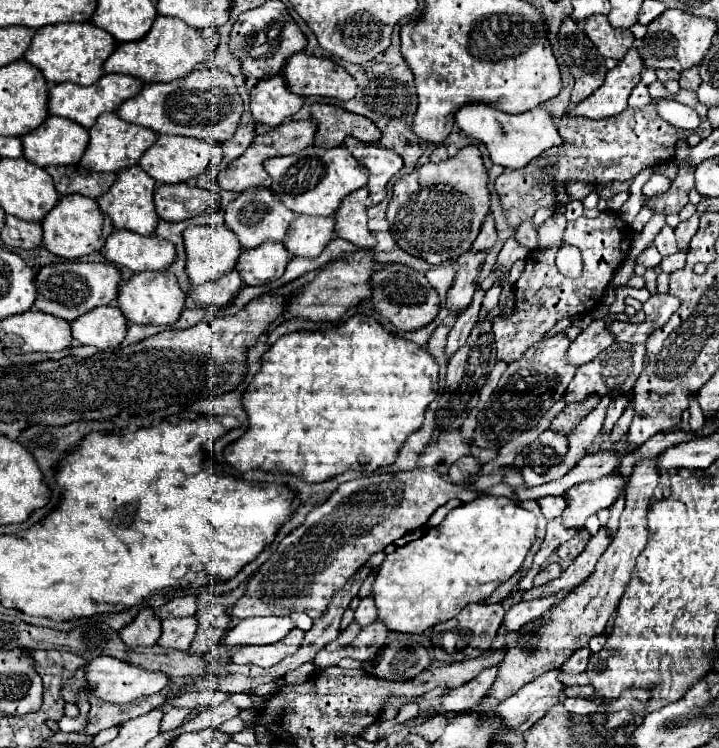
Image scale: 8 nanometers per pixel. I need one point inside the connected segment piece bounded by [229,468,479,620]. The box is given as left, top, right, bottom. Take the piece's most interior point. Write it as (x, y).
(361, 517)

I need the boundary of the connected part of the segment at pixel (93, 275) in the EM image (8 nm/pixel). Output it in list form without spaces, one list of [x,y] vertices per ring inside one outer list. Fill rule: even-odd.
[[[57,262],[47,264],[39,270],[37,284],[37,300],[33,310],[41,310],[73,322],[75,318],[87,314],[97,306],[111,304],[117,296],[117,288],[121,282],[121,272],[113,264],[89,264],[89,262]]]

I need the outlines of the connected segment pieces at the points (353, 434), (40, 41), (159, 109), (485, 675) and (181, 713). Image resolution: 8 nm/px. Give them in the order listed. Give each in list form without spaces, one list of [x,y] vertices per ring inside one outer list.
[[[355,314],[351,316],[347,322],[343,322],[341,326],[337,328],[327,328],[327,330],[315,330],[315,331],[294,331],[291,334],[285,334],[281,336],[265,354],[265,358],[261,360],[261,368],[259,372],[253,376],[251,384],[247,386],[247,390],[243,392],[243,398],[241,398],[241,404],[243,404],[243,410],[249,418],[249,428],[247,432],[231,442],[229,446],[225,446],[223,450],[223,456],[225,460],[239,472],[247,472],[247,470],[265,470],[265,472],[285,472],[285,474],[293,474],[297,478],[303,476],[305,482],[325,482],[325,480],[331,480],[335,478],[337,474],[343,474],[345,470],[353,468],[353,470],[359,470],[359,472],[373,472],[377,470],[379,466],[387,466],[387,464],[393,464],[395,458],[397,458],[397,452],[399,452],[399,446],[405,442],[405,438],[409,434],[413,434],[415,430],[421,428],[423,424],[423,412],[425,408],[435,400],[435,394],[437,394],[437,376],[439,376],[439,366],[437,362],[433,360],[433,356],[421,348],[419,344],[415,342],[407,342],[403,338],[397,338],[393,336],[389,330],[385,330],[373,316],[365,316],[365,314]]]
[[[91,22],[85,24],[49,24],[35,30],[35,36],[25,52],[25,60],[41,70],[47,82],[73,82],[73,84],[93,84],[103,76],[103,62],[115,48],[115,40],[109,32],[93,26]]]
[[[197,68],[173,82],[145,84],[141,92],[129,98],[129,102],[123,102],[115,114],[125,122],[141,124],[157,134],[191,136],[219,144],[233,138],[243,114],[243,102],[229,72],[219,68]]]
[[[493,664],[493,666],[485,668],[471,682],[465,682],[463,686],[449,690],[449,694],[443,698],[443,710],[457,712],[457,714],[473,710],[477,706],[477,702],[487,694],[489,686],[493,684],[493,680],[497,676],[497,668],[499,668],[499,664]]]
[[[163,704],[161,706],[161,712],[163,712],[163,720],[161,720],[161,732],[167,732],[171,728],[177,728],[187,716],[192,712],[190,708],[173,708],[169,704]]]

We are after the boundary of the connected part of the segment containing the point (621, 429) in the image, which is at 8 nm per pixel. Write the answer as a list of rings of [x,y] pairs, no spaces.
[[[631,394],[631,400],[629,400],[629,406],[625,408],[625,412],[623,412],[623,416],[617,420],[617,424],[615,424],[615,428],[611,430],[611,436],[609,436],[609,440],[611,442],[619,442],[625,434],[627,434],[627,430],[629,430],[629,426],[631,426],[631,420],[633,420],[633,414],[635,414],[635,410],[633,410],[633,406],[635,406],[635,396]]]

